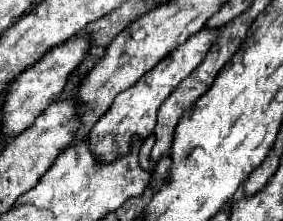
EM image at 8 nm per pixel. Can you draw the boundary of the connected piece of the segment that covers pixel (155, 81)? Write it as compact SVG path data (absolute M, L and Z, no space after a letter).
M202 29L202 31L194 33L186 43L178 45L158 65L154 65L146 75L142 75L138 79L138 83L134 83L130 89L126 89L122 95L118 95L114 99L114 103L110 105L110 109L94 123L92 131L88 133L94 155L98 155L98 159L102 159L102 161L112 161L118 155L128 153L132 135L140 135L140 137L150 135L154 131L156 113L158 113L162 101L166 97L170 97L170 93L178 87L178 83L184 81L202 63L202 59L206 57L206 53L210 51L210 47L216 41L218 41L218 29Z

